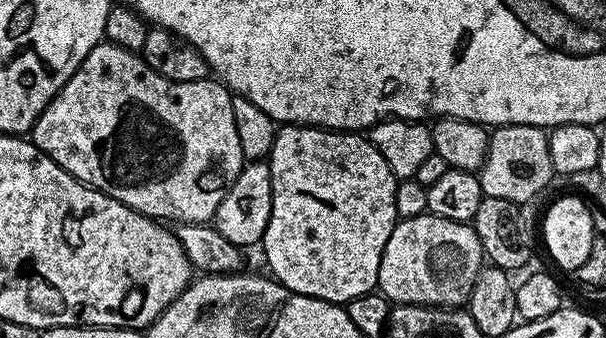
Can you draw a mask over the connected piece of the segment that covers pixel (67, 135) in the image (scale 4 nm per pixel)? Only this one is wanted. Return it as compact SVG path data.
M104 41L94 47L85 57L85 61L81 61L81 65L73 73L73 77L69 77L69 81L56 93L53 101L49 101L49 105L43 110L35 126L31 128L29 138L39 150L44 151L57 165L61 165L61 169L68 171L74 179L81 180L89 187L96 187L101 193L121 201L129 209L140 211L142 215L147 215L156 221L175 219L176 224L210 224L214 220L221 201L225 201L225 193L229 193L233 181L237 181L237 177L245 166L245 160L241 153L241 137L237 137L237 125L233 122L231 97L232 92L211 77L201 81L170 83L168 79L161 77L161 73L149 69L142 54L129 49L121 49L117 45Z

